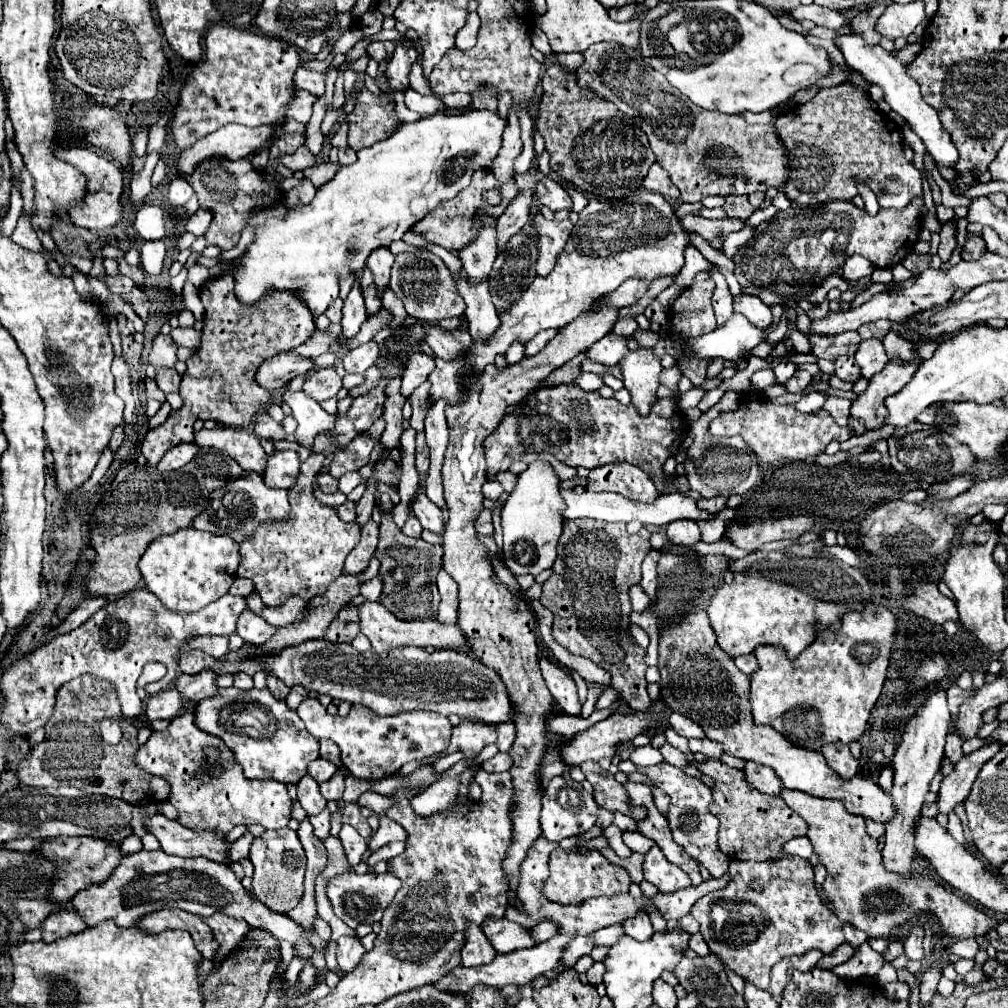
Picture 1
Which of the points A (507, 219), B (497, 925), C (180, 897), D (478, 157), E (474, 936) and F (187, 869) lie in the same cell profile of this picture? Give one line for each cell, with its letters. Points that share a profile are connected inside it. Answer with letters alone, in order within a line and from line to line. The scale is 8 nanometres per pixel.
A
B
C F
D
E

